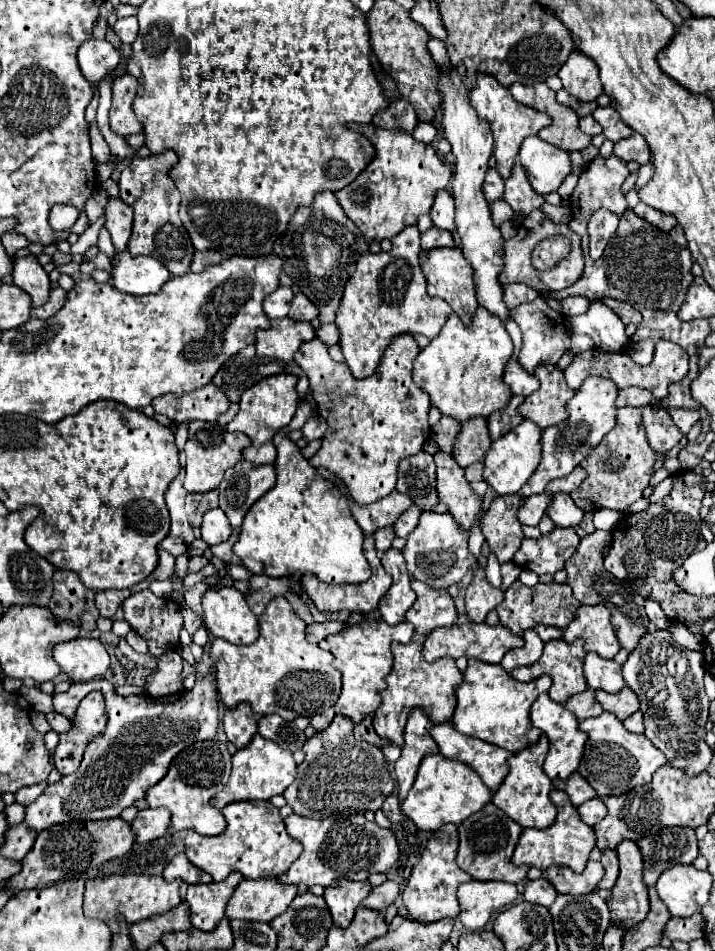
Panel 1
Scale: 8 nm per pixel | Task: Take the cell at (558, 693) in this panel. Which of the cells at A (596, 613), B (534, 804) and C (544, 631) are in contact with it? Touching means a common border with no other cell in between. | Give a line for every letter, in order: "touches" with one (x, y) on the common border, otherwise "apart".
A: touches (572, 641)
B: apart
C: touches (552, 639)

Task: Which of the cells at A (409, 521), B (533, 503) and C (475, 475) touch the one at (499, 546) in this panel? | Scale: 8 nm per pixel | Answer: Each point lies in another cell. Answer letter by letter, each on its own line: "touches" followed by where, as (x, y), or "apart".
A: apart
B: touches (516, 513)
C: apart

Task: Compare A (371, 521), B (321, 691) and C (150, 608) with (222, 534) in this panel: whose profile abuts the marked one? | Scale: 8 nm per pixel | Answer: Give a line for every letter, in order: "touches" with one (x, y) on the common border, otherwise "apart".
A: apart
B: apart
C: apart

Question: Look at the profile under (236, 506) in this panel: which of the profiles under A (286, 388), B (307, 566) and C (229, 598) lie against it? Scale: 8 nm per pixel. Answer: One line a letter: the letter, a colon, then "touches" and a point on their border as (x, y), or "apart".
A: touches (256, 464)
B: touches (259, 497)
C: apart

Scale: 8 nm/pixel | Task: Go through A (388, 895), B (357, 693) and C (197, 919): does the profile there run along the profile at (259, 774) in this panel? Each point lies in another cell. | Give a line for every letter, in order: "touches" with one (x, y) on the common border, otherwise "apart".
A: apart
B: apart
C: apart

